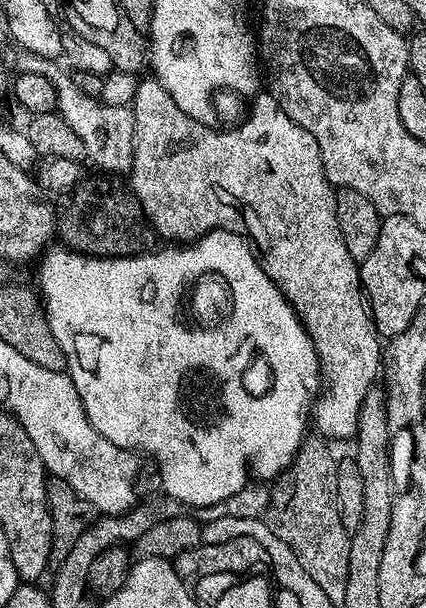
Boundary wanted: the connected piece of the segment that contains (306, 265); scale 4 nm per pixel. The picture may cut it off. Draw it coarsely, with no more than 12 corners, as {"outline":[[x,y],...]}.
{"outline":[[135,89],[129,184],[164,242],[242,237],[311,336],[320,438],[381,338],[317,139],[270,91],[210,129]]}

